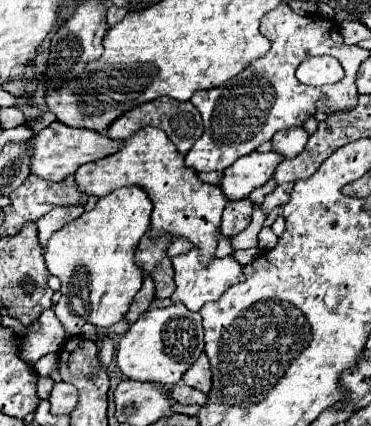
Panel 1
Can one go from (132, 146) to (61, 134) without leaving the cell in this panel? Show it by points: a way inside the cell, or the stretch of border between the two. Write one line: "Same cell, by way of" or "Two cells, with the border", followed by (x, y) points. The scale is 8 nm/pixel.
Two cells, with the border (74, 174), (84, 164), (95, 162), (97, 159), (107, 158), (107, 155), (115, 154), (119, 147), (122, 147), (122, 142)

